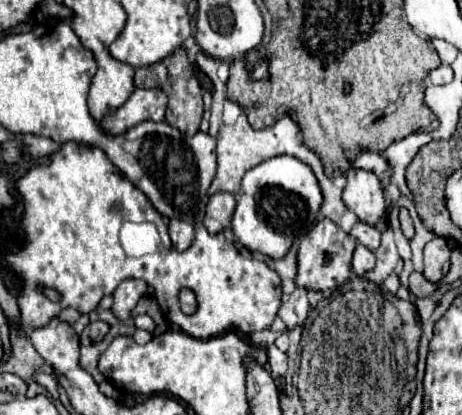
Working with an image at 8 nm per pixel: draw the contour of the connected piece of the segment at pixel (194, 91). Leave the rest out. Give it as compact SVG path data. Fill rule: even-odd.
M178 48L174 54L160 60L158 64L138 68L136 74L134 74L134 84L138 88L160 88L160 90L164 90L164 94L168 96L168 110L174 118L174 126L188 136L198 132L198 126L200 126L200 120L202 120L202 92L200 92L198 78L194 76L192 64L188 62L184 48Z

